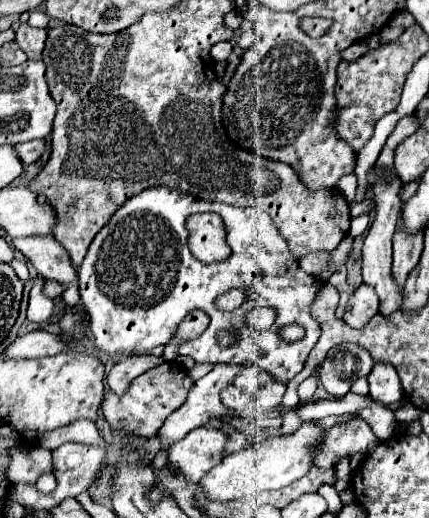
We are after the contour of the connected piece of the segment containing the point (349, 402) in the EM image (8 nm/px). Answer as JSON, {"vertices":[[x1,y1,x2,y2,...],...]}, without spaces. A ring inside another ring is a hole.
{"vertices":[[348,393,342,399,330,399,330,401,318,401,318,403,302,405,298,409,298,415,304,421,322,419,322,417,328,417,328,415,334,415,334,417,338,417,338,415,356,415,372,427,374,435,380,441,390,439,400,427,400,423,396,421,392,409,372,401,370,397,356,395,356,393]]}

